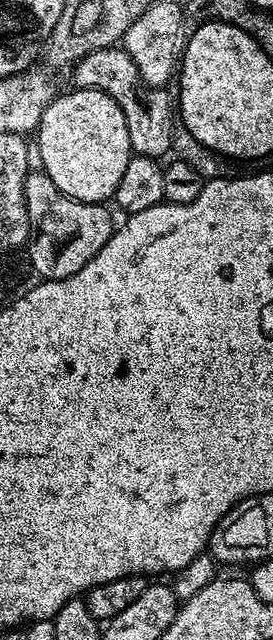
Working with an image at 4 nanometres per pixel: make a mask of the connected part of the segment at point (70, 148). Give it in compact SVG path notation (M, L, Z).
M74 89L63 95L55 96L50 102L50 106L44 111L44 115L40 119L36 130L36 140L40 145L41 158L43 165L40 168L41 172L46 173L52 183L56 183L56 187L60 187L60 191L64 191L64 195L68 195L72 199L80 199L81 201L96 201L106 203L113 198L116 186L120 184L120 179L124 175L124 167L128 167L128 159L132 156L130 148L130 140L128 139L128 123L124 123L124 111L120 111L120 107L116 103L116 99L112 99L107 93L100 89Z

